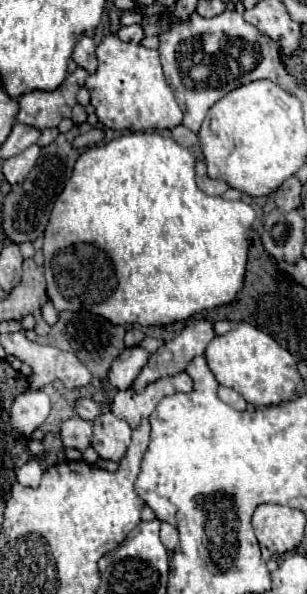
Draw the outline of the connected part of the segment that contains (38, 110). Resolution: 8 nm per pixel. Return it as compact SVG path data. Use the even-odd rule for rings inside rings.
M77 67L73 73L69 73L63 81L63 85L55 91L29 91L19 97L19 113L17 121L27 123L39 129L45 127L57 127L63 117L71 117L71 109L77 105L77 91L85 85L85 79L89 73L81 67Z

